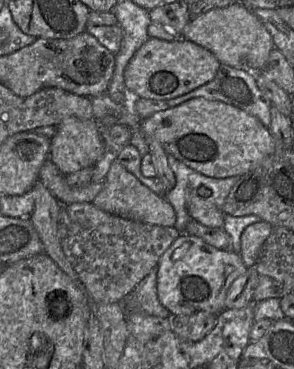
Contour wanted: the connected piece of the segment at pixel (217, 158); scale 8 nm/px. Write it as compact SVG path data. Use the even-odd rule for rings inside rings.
M203 97L190 99L142 119L140 130L145 136L156 139L167 153L197 172L212 178L243 176L256 169L275 151L275 141L269 128L258 118L235 106Z

